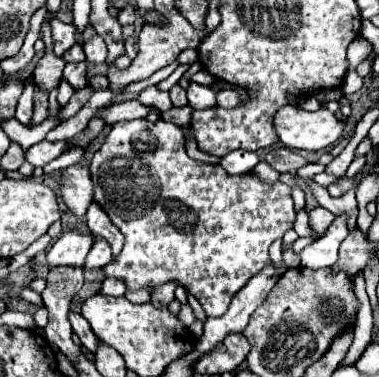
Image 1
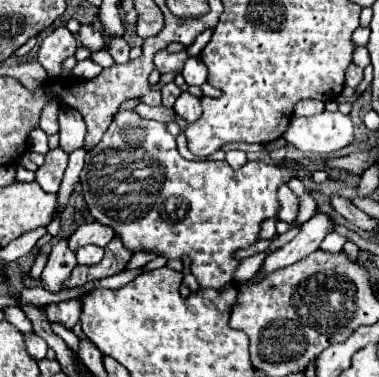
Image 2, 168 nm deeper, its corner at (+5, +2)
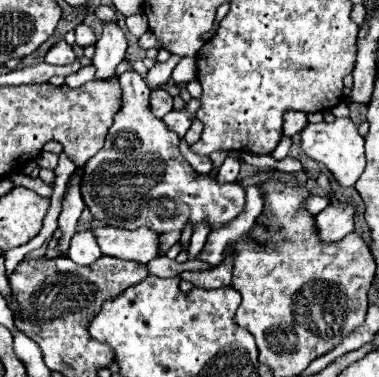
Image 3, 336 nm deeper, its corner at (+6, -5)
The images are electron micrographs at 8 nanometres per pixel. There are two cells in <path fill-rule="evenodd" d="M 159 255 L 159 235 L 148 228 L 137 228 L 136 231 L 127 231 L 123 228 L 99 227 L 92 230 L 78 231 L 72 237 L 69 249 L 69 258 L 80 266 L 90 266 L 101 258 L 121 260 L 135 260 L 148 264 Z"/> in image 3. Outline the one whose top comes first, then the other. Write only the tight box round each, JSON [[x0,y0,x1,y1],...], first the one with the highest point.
[[91,227,159,265],[69,229,103,266]]

